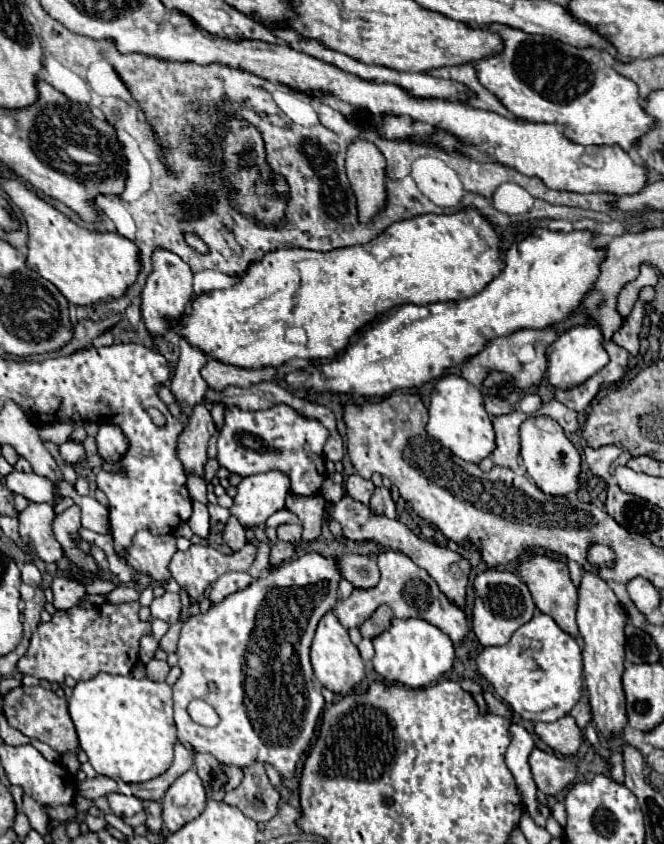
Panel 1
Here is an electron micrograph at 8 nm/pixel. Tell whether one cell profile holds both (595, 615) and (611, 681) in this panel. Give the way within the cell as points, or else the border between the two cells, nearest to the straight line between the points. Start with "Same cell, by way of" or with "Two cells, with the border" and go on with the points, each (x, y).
Same cell, by way of (599, 648)

